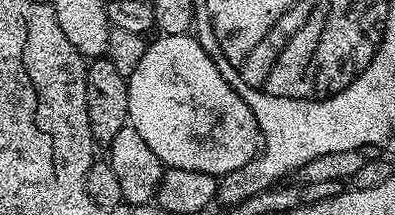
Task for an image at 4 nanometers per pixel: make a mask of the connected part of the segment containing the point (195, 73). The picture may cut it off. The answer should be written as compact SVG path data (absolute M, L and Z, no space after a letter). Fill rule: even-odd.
M191 33L163 35L157 37L157 39L157 42L154 42L154 40L148 42L148 50L142 56L141 62L138 63L138 68L134 68L132 75L127 78L129 92L128 121L131 126L136 129L138 136L142 136L142 140L146 140L146 144L150 144L154 156L158 156L158 160L163 162L165 167L186 168L190 172L206 172L207 174L223 176L245 166L248 161L256 157L262 146L260 129L254 120L254 112L250 112L246 100L242 100L242 96L238 96L238 92L234 92L230 88L230 84L226 84L226 80L222 76L222 72L218 72L214 60L210 60L210 56L200 47L200 41Z

